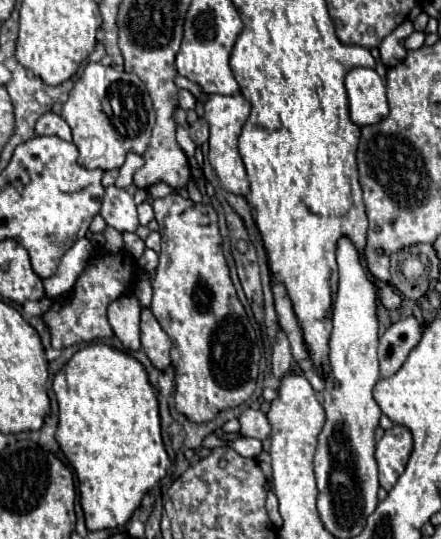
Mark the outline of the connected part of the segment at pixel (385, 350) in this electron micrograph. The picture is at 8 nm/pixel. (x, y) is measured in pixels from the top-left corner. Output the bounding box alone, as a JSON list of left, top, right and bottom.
[378,315,422,377]

